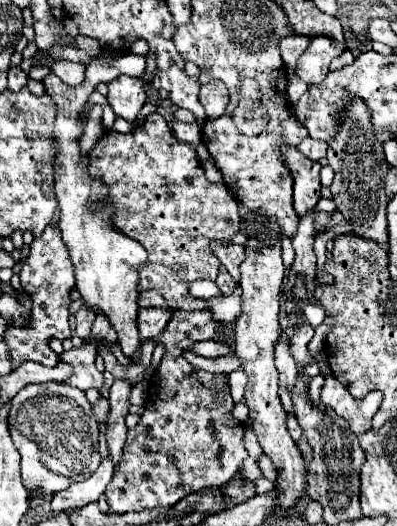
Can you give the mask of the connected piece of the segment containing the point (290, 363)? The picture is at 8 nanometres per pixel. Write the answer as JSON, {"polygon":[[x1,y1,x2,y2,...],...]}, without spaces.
{"polygon":[[282,333,274,345,274,357,276,357,276,369,280,373,280,399,282,405,288,413,292,413,292,399,290,399,290,391,296,383,296,367,294,367,294,359,290,359,290,351,288,351,288,335]]}

